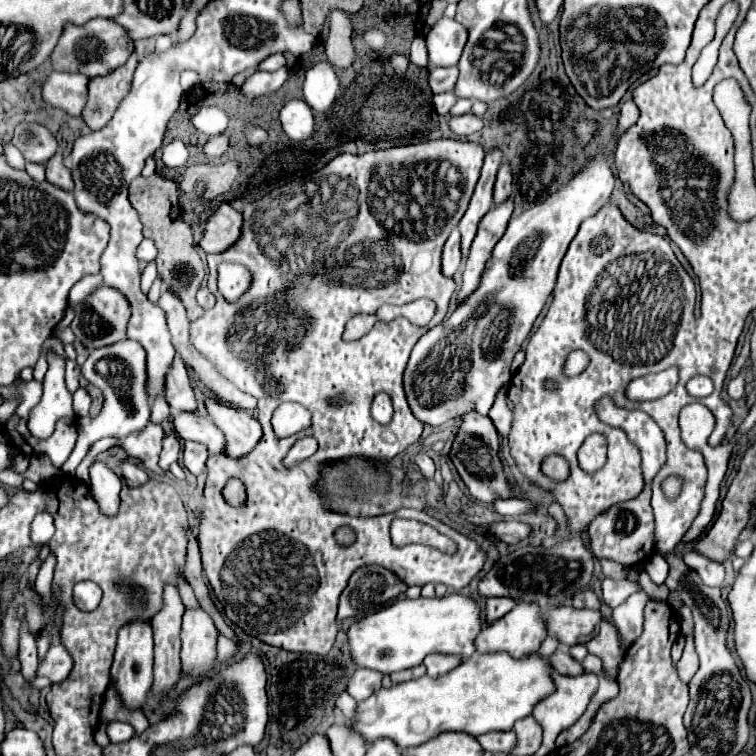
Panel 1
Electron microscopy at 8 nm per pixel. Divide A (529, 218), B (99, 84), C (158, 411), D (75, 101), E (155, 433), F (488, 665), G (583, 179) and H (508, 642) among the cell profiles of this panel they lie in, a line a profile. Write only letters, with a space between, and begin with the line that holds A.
A G
B
C
D
E
F
H

